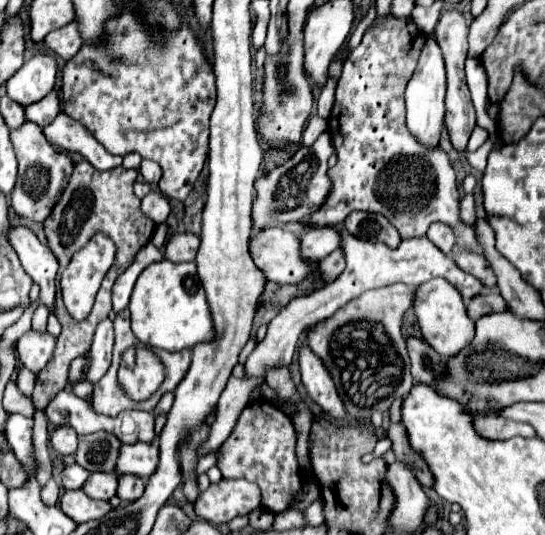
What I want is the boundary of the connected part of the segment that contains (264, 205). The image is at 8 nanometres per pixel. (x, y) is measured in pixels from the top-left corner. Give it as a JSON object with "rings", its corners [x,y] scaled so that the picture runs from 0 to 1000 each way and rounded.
{"rings":[[[589,249],[589,256],[571,275],[552,275],[534,297],[519,308],[497,316],[486,331],[468,338],[472,372],[464,379],[464,417],[468,428],[490,428],[497,421],[556,413],[567,398],[578,398],[604,368],[604,327],[600,327],[600,297],[615,286],[604,249]]]}

